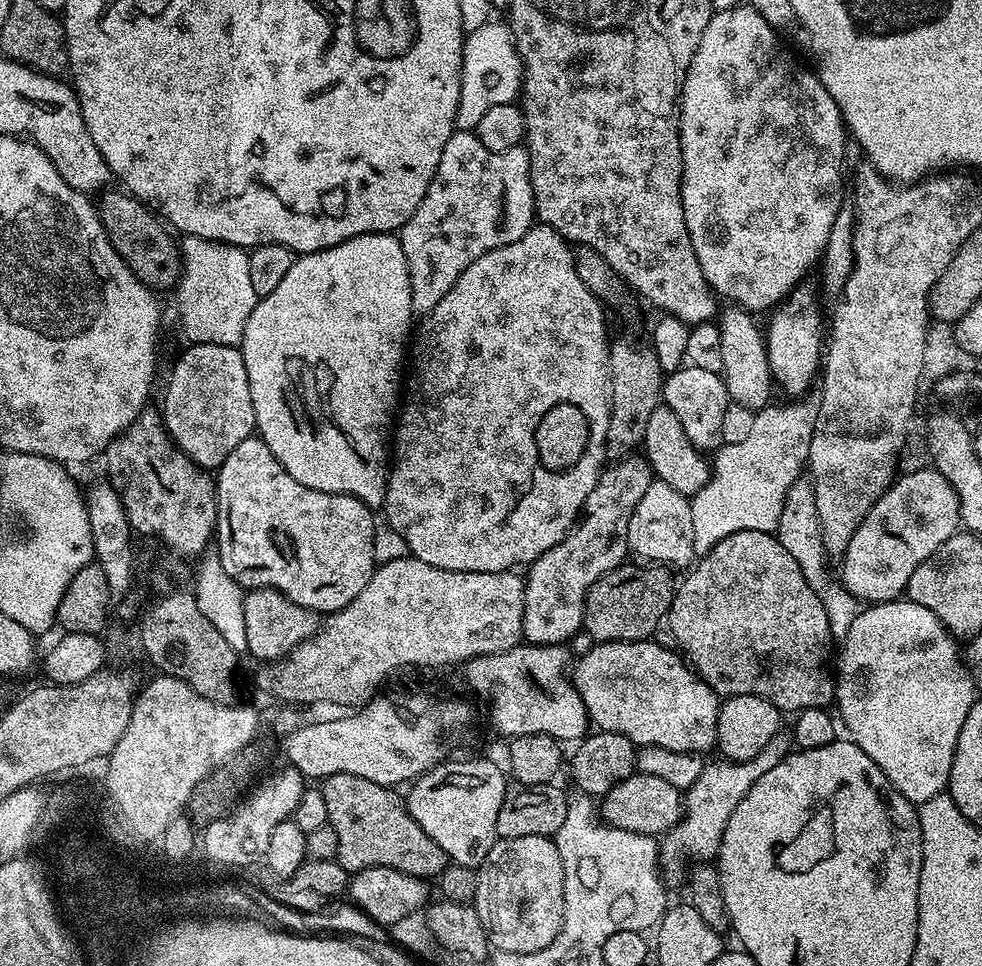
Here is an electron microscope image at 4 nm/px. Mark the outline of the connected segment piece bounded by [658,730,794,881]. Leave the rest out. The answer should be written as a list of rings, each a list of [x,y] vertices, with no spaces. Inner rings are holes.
[[[780,731],[754,759],[746,762],[734,762],[723,758],[705,763],[702,774],[698,774],[698,782],[690,786],[684,793],[684,814],[680,821],[670,831],[664,833],[658,844],[658,859],[663,875],[669,881],[683,881],[686,876],[684,860],[696,860],[692,862],[708,862],[720,855],[720,843],[722,834],[726,830],[726,822],[730,822],[730,814],[746,798],[750,786],[766,774],[766,770],[774,770],[782,758],[793,751],[794,745],[787,731]],[[712,856],[712,857],[711,857]],[[669,876],[669,877],[668,877]]]

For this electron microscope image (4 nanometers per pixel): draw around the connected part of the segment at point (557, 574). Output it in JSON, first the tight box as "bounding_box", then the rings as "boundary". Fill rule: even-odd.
{"bounding_box":[522,454,654,645],"boundary":[[[640,454],[621,456],[615,462],[609,463],[601,472],[594,490],[590,490],[590,498],[586,498],[584,510],[579,521],[546,554],[527,565],[524,576],[524,609],[522,610],[522,636],[529,644],[562,644],[567,645],[568,639],[584,627],[584,603],[586,594],[598,578],[602,578],[610,570],[619,568],[629,559],[628,527],[630,518],[642,502],[646,490],[650,490],[654,473],[647,459]]]}

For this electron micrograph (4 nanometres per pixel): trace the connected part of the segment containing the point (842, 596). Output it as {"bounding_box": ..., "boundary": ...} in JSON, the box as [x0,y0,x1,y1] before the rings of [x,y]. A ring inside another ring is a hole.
{"bounding_box":[776,480,862,642],"boundary":[[[799,480],[790,489],[782,508],[776,535],[782,546],[793,555],[798,563],[802,576],[810,585],[810,590],[814,591],[826,610],[827,621],[830,622],[830,630],[833,641],[842,642],[849,633],[850,625],[857,618],[857,614],[862,609],[861,601],[856,596],[845,592],[843,587],[830,576],[828,566],[828,555],[820,532],[820,519],[817,514],[817,499],[814,498],[814,490],[811,481]]]}

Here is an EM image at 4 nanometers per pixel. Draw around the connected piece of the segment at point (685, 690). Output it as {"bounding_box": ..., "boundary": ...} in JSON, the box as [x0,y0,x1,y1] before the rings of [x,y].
{"bounding_box":[570,638,721,754],"boundary":[[[649,638],[596,642],[577,664],[575,661],[570,679],[586,706],[589,721],[599,731],[622,734],[637,746],[649,744],[675,752],[708,754],[708,751],[716,748],[721,697],[717,696],[716,691],[696,673],[695,668],[679,651],[671,652],[654,641],[655,639]]]}

